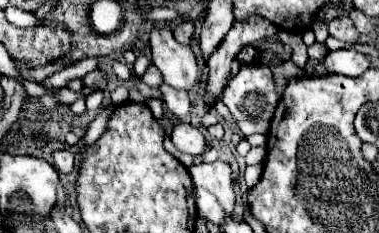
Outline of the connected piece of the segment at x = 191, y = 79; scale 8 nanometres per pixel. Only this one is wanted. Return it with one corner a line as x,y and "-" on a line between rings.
169,26
153,28
149,46
153,52
153,64
163,74
163,82
175,90
191,92
199,82
199,68
191,48
181,46
173,38

